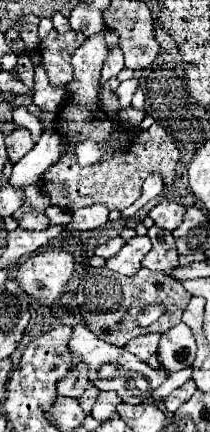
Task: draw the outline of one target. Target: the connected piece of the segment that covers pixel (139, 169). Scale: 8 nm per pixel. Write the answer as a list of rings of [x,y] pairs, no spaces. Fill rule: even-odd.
[[[154,124],[150,130],[142,130],[140,136],[136,138],[136,144],[130,144],[128,150],[114,150],[114,154],[108,154],[104,160],[92,166],[83,168],[76,166],[76,160],[68,150],[60,162],[56,162],[52,168],[44,172],[42,182],[50,196],[50,202],[68,212],[76,212],[95,203],[106,204],[110,210],[124,210],[138,200],[144,180],[152,172],[160,172],[162,178],[174,180],[176,164],[178,164],[176,144],[168,138],[162,126]]]

